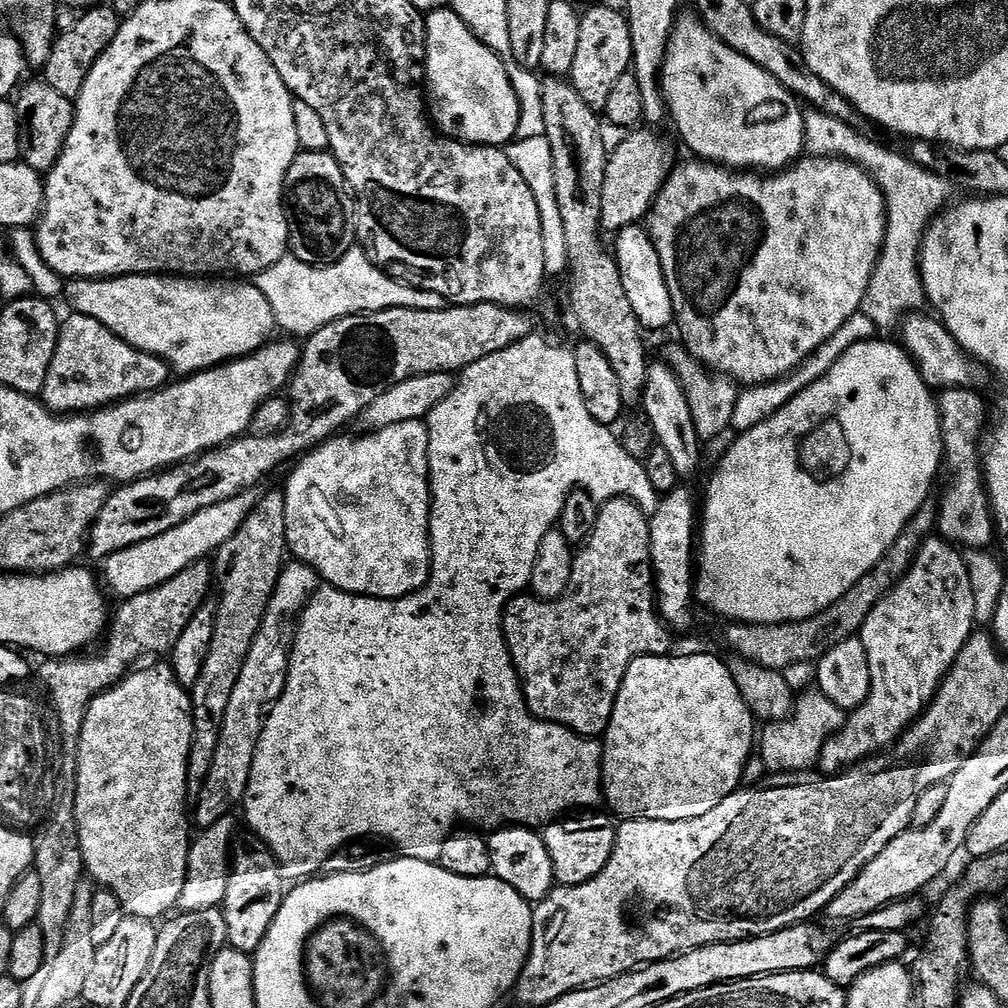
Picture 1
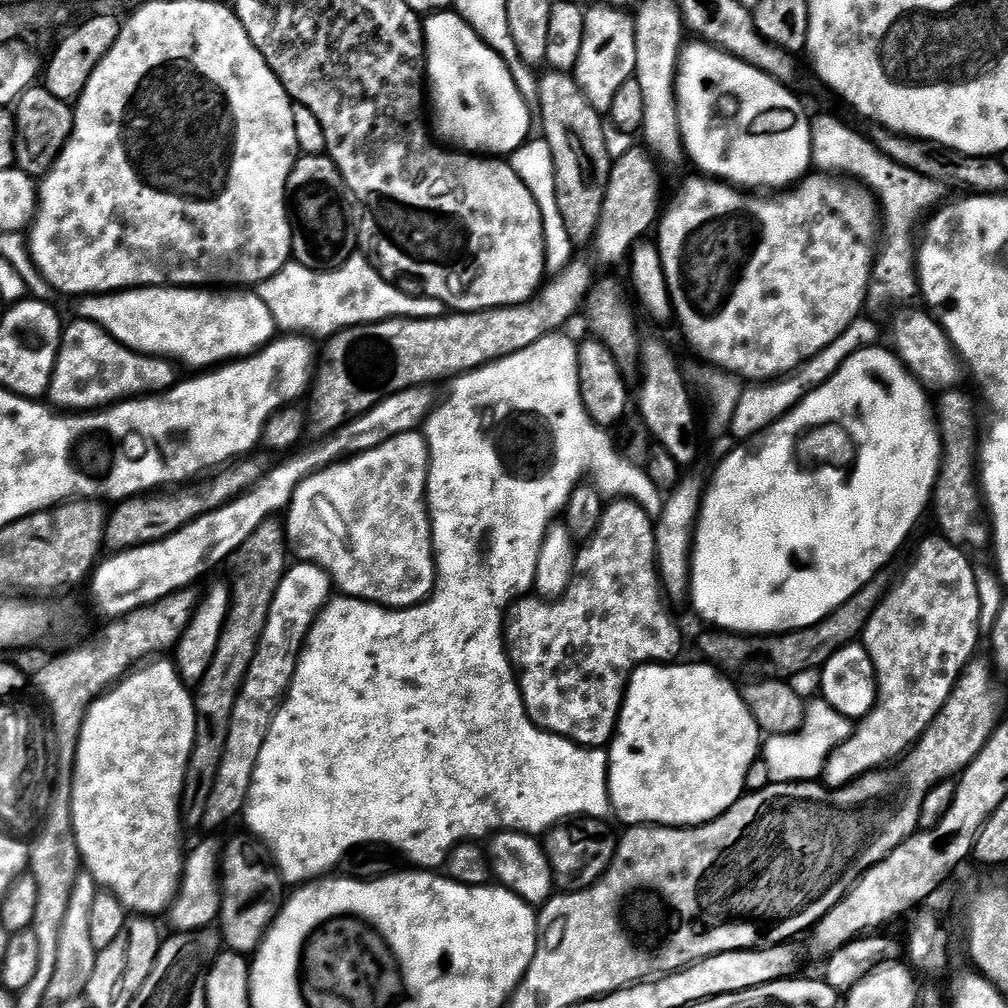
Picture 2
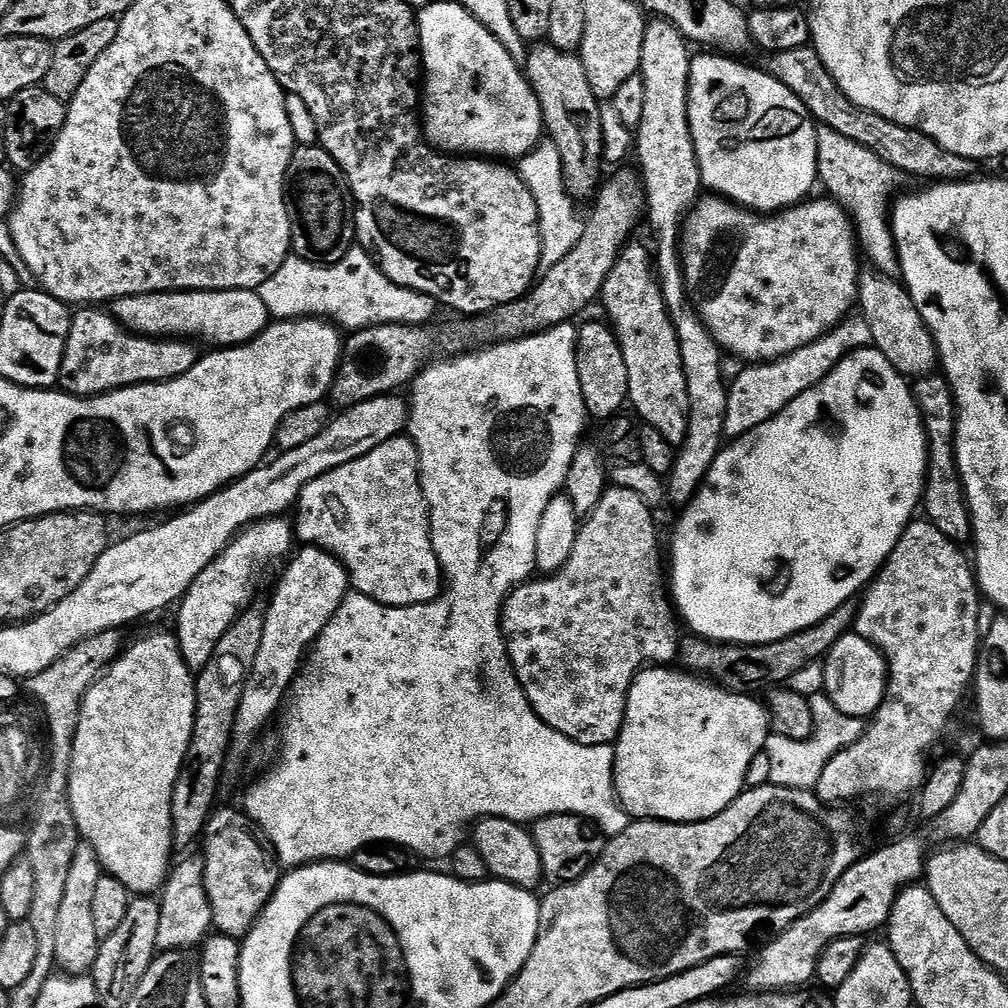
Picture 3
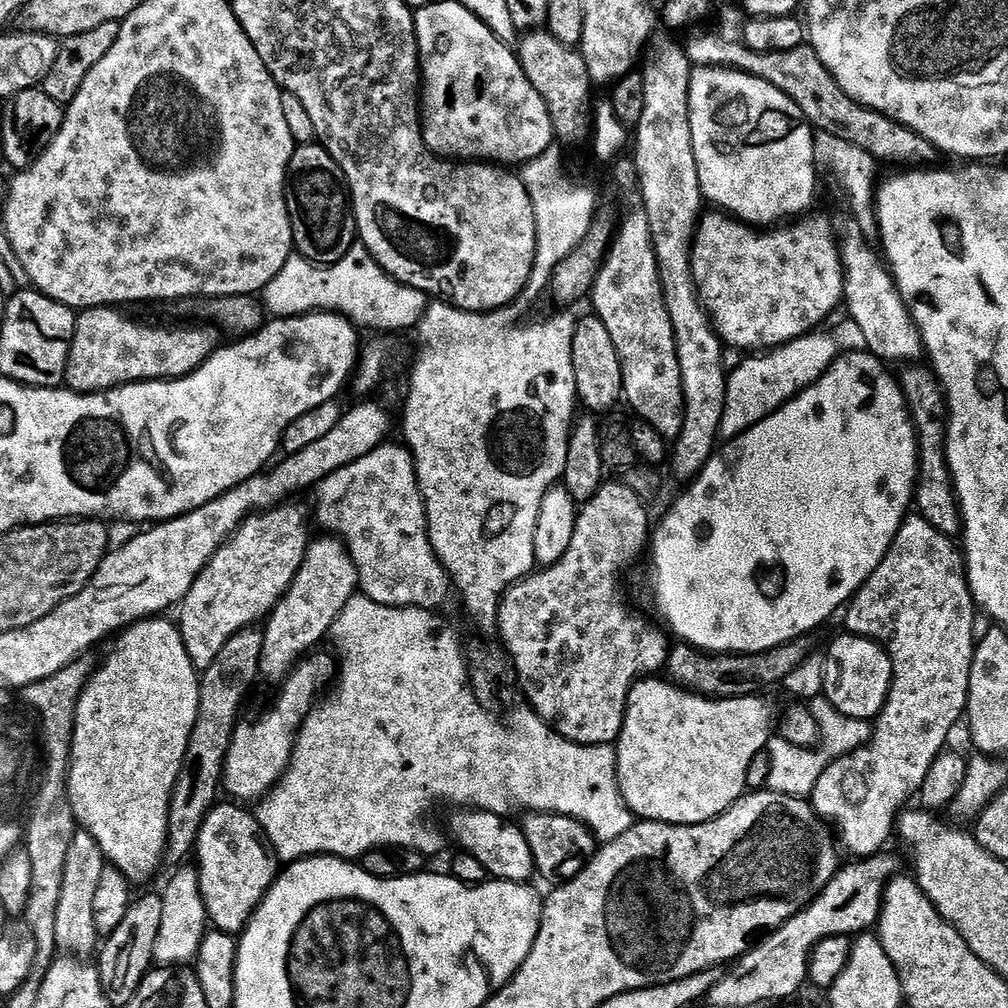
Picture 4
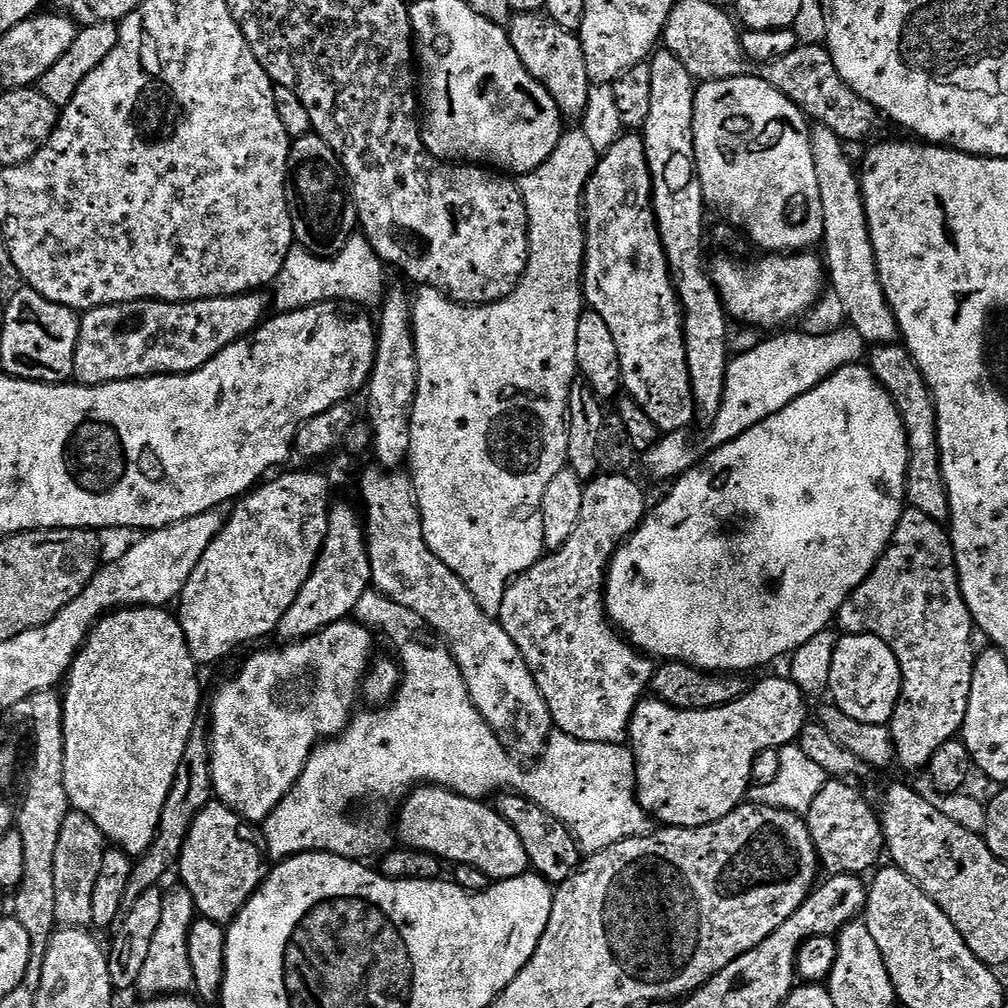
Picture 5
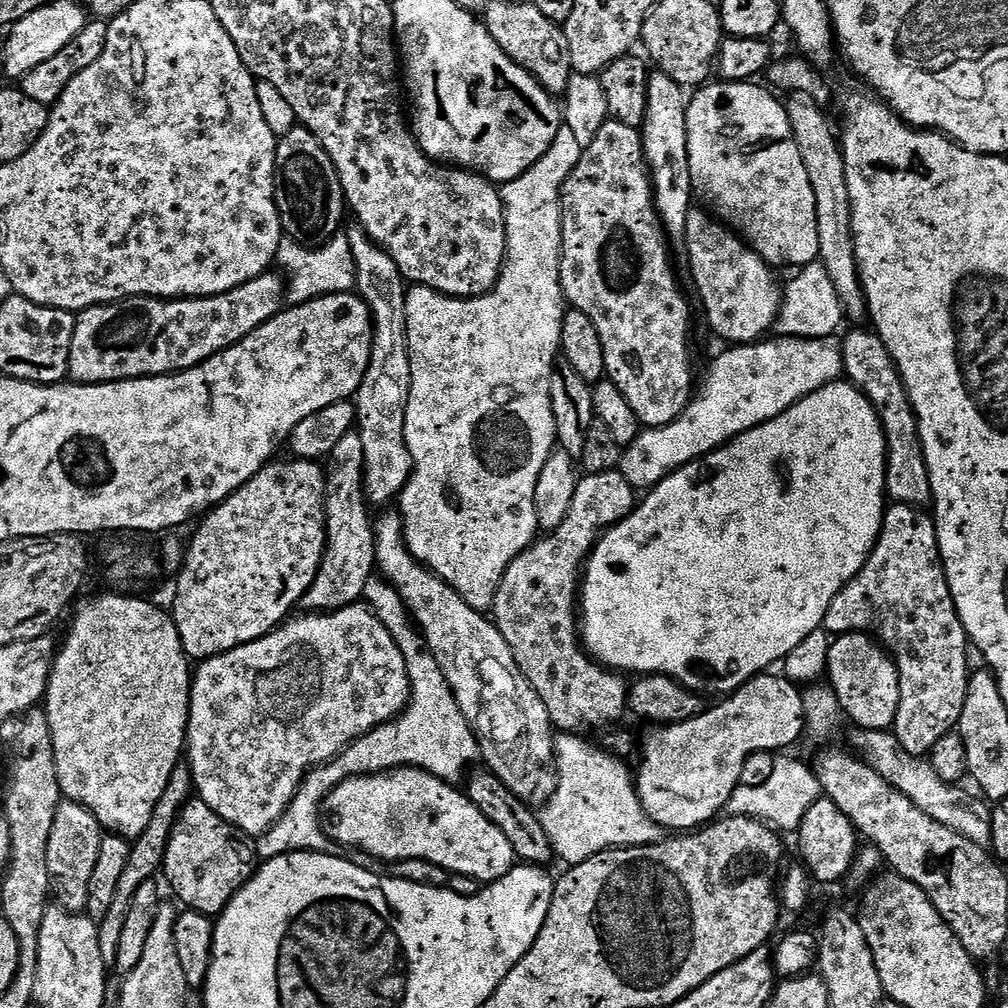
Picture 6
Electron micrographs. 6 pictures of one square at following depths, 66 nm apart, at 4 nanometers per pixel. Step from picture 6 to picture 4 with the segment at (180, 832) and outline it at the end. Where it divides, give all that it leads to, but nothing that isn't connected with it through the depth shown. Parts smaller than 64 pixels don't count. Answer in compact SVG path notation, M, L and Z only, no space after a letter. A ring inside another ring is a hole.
M217 803L202 822L194 847L194 860L196 858L201 898L211 927L217 932L238 934L276 881L278 860L262 839L255 815L239 803L227 803Z

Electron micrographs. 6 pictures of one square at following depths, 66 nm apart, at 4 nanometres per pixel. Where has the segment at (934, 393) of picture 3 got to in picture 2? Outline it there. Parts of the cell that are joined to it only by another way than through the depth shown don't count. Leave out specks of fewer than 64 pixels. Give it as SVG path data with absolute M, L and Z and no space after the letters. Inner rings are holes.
M949 387L947 390L941 391L939 394L940 401L937 399L934 404L934 411L936 419L939 421L938 427L940 429L940 443L944 446L944 455L940 458L940 473L936 479L936 491L932 493L932 503L930 505L931 511L936 511L936 524L938 527L939 535L943 536L945 540L949 540L951 544L957 546L969 546L968 544L984 544L987 545L990 540L990 528L987 523L980 524L980 512L982 516L982 500L978 495L977 485L974 483L974 440L972 444L972 404L968 401L968 396L964 392L959 392L959 387Z

